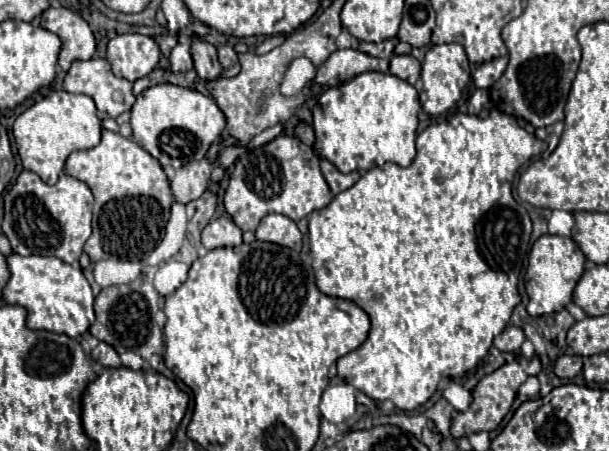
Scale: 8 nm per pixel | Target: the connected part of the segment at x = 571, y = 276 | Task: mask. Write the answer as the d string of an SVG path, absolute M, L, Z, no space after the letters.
M541 236L529 254L529 268L525 274L525 290L529 294L529 306L527 312L531 316L543 316L553 314L565 308L573 300L573 288L577 286L577 280L581 280L585 272L585 254L581 248L577 248L577 242L567 236Z

